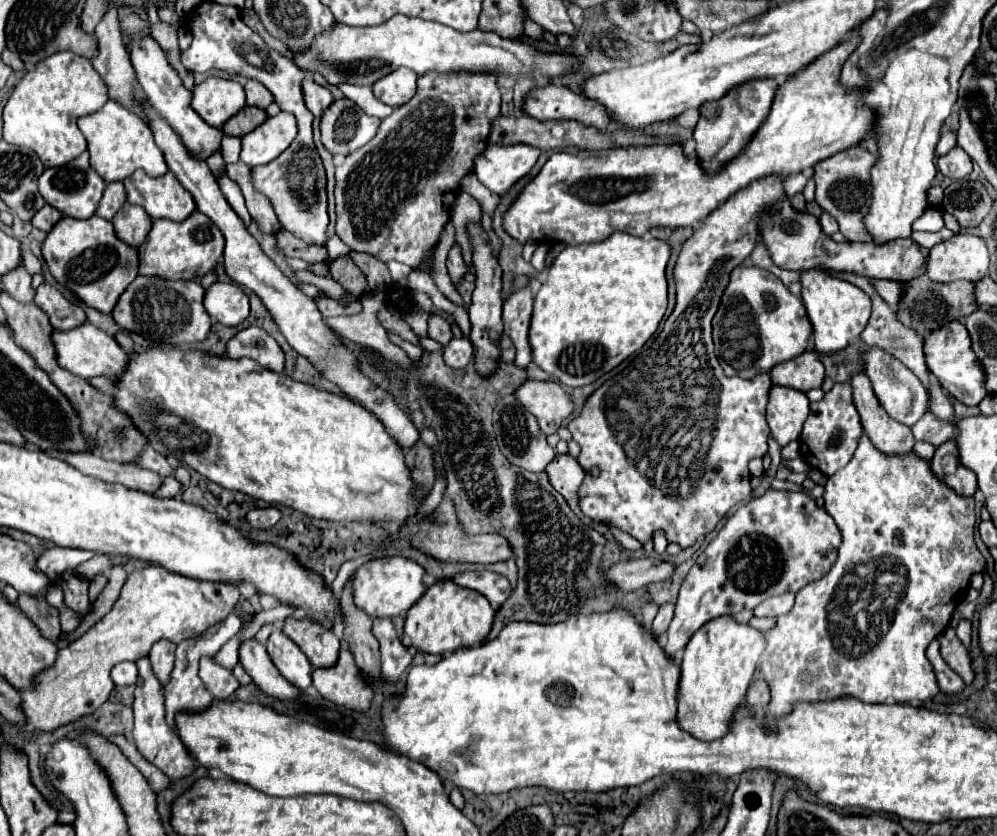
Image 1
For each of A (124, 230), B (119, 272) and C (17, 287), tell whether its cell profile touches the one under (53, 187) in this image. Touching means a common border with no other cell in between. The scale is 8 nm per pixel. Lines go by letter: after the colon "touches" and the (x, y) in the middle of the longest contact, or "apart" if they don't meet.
A: apart
B: touches (78, 218)
C: apart

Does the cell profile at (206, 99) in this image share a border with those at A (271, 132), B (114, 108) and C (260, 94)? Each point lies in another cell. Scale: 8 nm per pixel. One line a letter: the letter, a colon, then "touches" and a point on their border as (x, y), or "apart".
A: apart
B: apart
C: touches (244, 96)

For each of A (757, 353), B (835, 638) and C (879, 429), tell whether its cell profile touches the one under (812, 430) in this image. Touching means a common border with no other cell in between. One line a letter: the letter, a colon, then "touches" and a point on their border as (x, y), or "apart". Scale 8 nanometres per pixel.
A: apart
B: touches (855, 448)
C: touches (855, 407)

